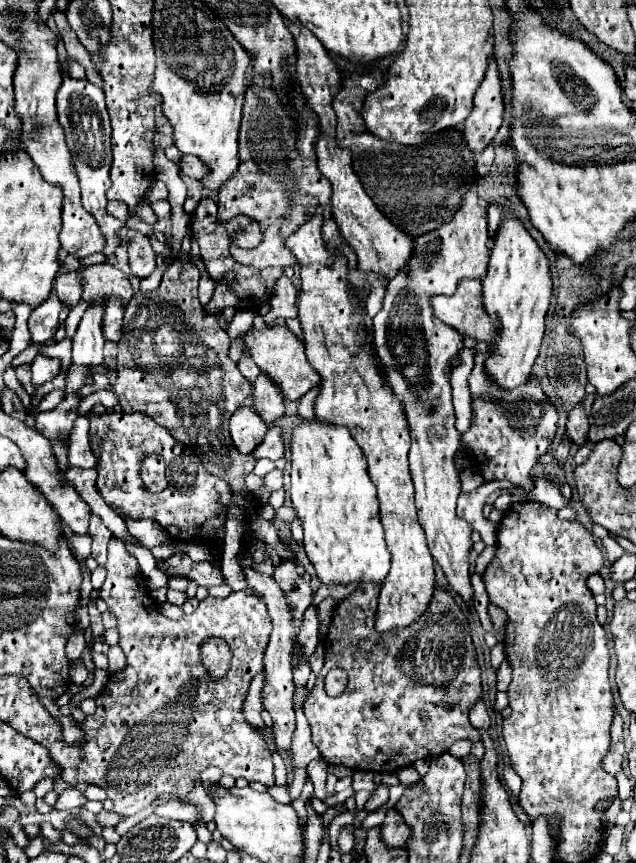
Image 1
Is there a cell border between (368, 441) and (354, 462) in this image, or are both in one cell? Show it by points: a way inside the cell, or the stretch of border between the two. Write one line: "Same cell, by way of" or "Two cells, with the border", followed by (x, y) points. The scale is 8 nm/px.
Two cells, with the border (314, 419), (321, 423), (345, 427), (362, 449), (365, 461), (367, 462), (369, 477), (377, 488), (380, 522), (385, 536)

